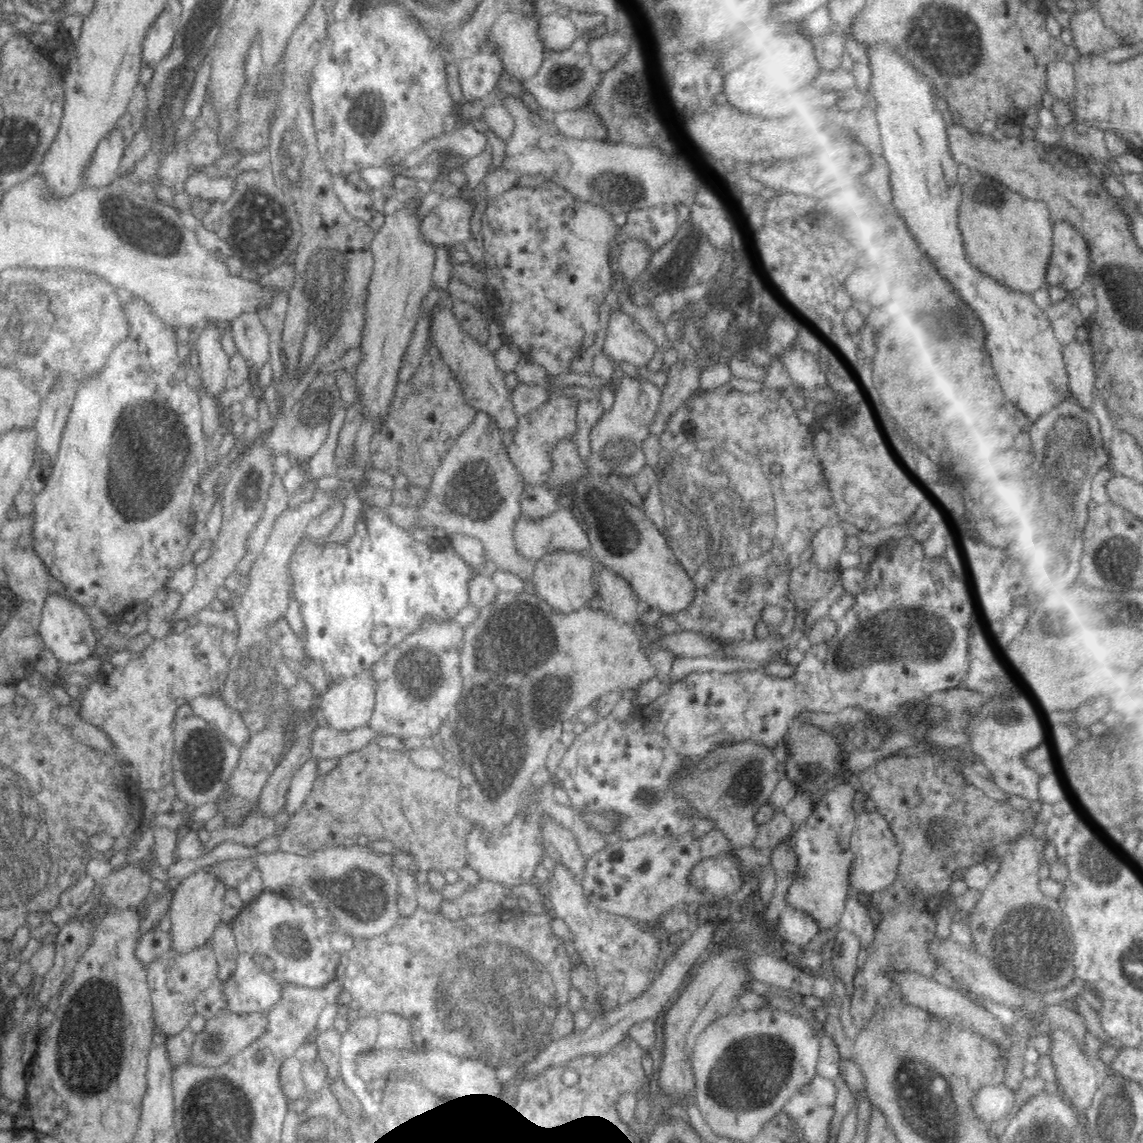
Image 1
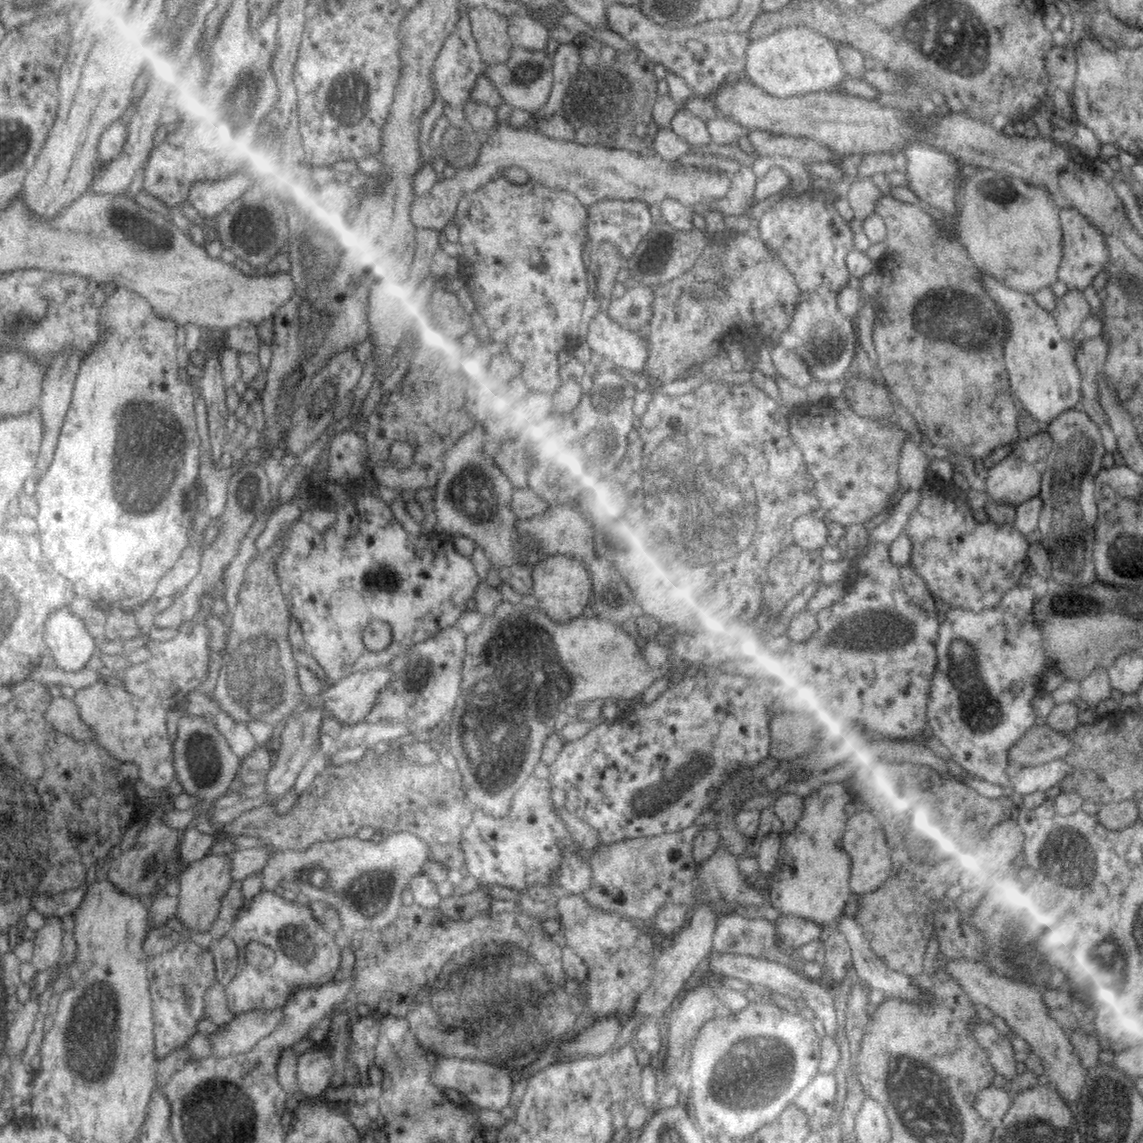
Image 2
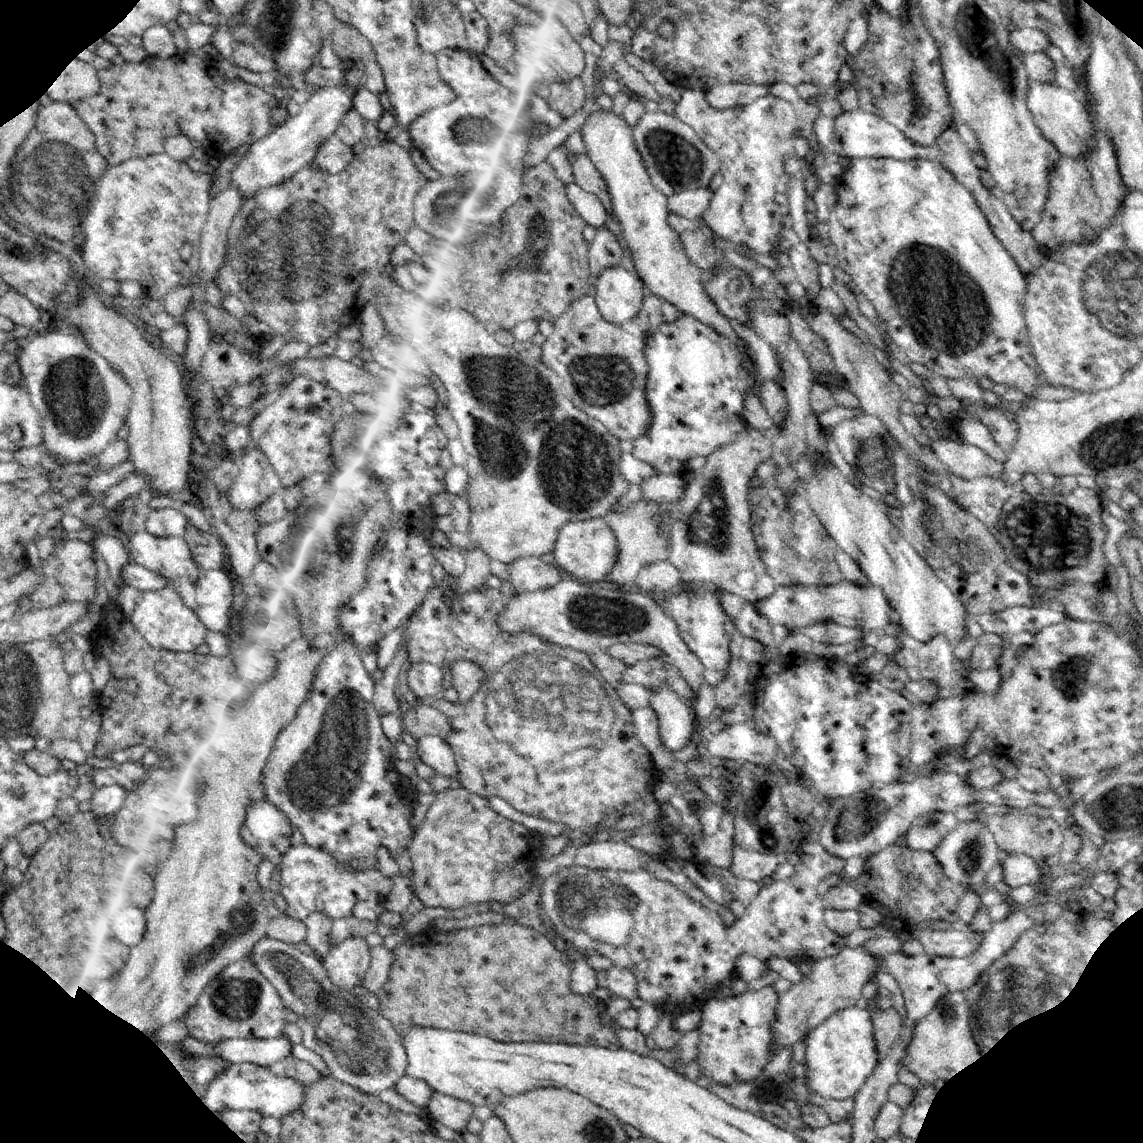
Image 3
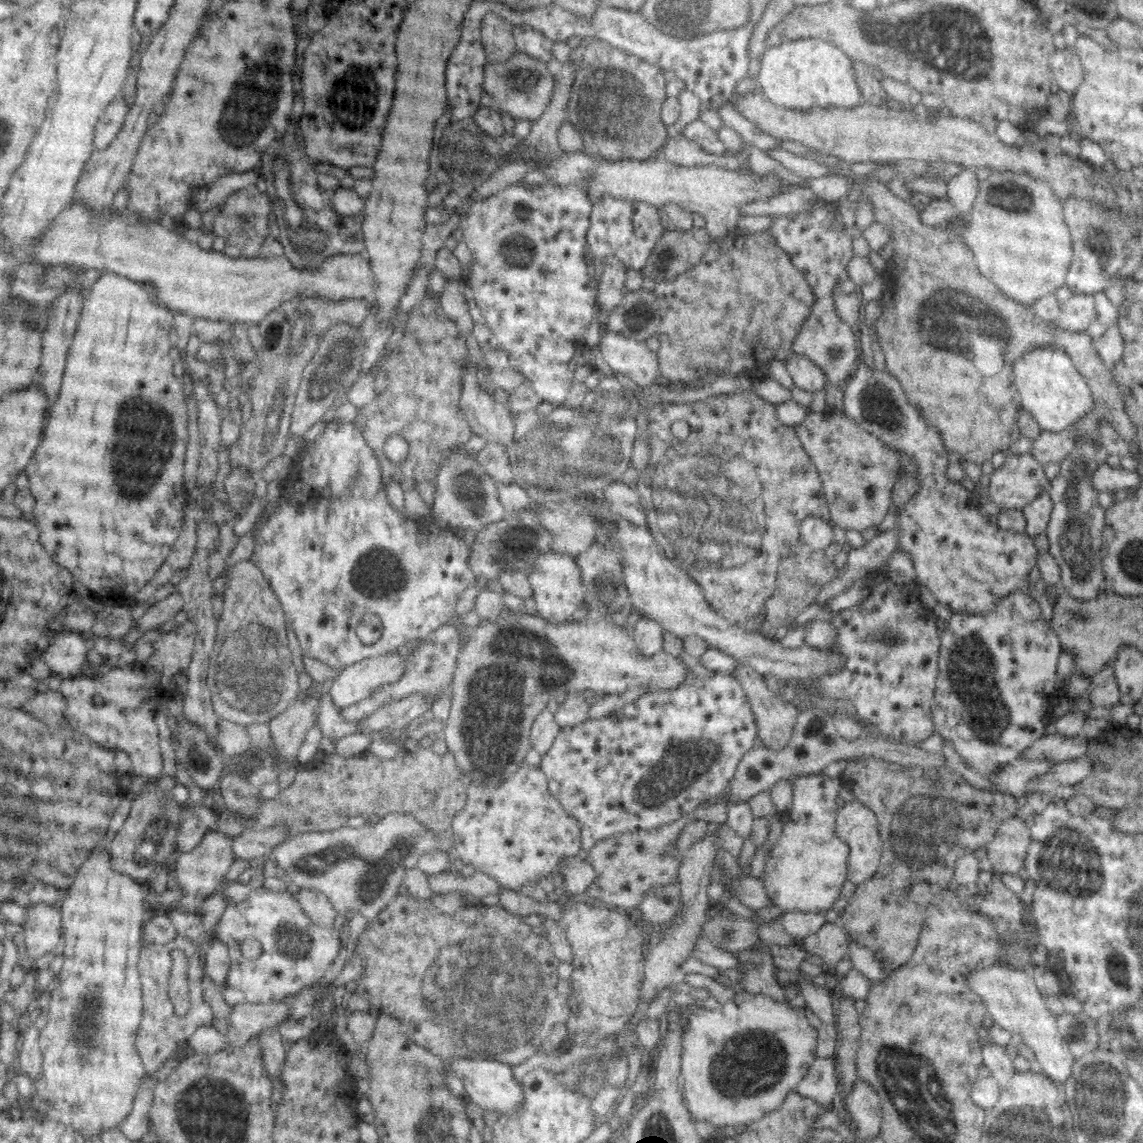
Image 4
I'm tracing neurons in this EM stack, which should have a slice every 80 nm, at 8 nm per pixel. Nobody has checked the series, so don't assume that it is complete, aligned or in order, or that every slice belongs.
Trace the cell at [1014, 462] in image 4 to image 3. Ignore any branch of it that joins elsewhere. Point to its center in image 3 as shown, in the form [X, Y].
[346, 965]

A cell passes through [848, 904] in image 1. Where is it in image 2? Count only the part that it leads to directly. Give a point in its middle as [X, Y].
[871, 970]

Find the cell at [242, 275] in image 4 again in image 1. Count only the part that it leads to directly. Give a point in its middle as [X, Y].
[142, 245]

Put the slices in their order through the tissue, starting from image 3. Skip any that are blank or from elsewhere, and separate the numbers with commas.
3, 1, 2, 4

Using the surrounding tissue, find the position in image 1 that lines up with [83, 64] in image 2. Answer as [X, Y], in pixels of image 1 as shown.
[87, 61]

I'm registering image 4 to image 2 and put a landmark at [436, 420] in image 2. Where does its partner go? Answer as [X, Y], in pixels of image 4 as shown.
[429, 414]

